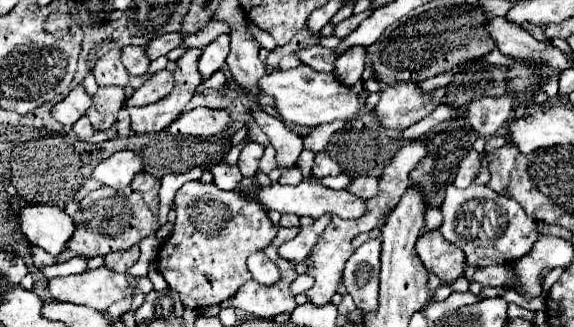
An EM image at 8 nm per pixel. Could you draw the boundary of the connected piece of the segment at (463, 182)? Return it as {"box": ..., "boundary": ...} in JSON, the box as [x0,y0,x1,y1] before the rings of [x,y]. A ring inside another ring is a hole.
{"box":[453,150,481,188],"boundary":[[[471,150],[471,154],[467,154],[467,158],[463,158],[463,162],[459,164],[457,178],[455,178],[453,184],[457,188],[467,188],[473,182],[473,178],[477,176],[479,168],[481,168],[481,154],[475,152],[475,150]]]}

